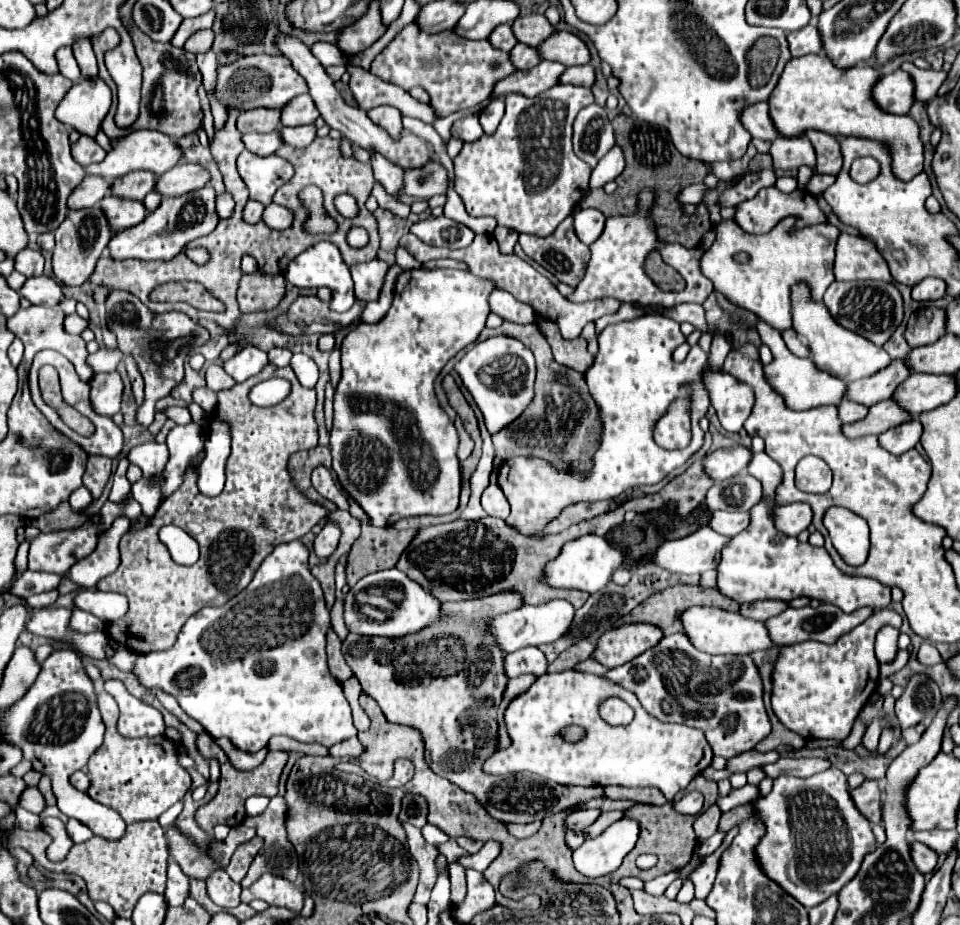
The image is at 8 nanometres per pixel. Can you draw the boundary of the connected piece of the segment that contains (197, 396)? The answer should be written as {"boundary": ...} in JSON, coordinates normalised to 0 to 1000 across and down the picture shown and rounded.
{"boundary":[[[216,418],[203,421],[200,430],[215,446],[221,445],[226,437],[226,425]]]}

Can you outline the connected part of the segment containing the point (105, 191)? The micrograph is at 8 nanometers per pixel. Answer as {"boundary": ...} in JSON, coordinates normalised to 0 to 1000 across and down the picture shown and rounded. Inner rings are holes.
{"boundary":[[[90,190],[85,195],[85,199],[71,214],[71,223],[90,225],[90,223],[104,221],[106,214],[115,210],[115,199],[117,199],[117,195],[110,195],[106,190]]]}

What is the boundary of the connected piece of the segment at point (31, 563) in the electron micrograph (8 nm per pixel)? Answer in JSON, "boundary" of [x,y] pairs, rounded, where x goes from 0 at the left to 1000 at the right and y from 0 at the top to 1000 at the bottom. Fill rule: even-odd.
{"boundary":[[[135,538],[135,541],[133,541],[133,545],[129,545],[129,549],[125,549],[125,545],[119,545],[119,543],[115,543],[115,541],[113,541],[113,543],[106,547],[106,551],[104,551],[104,564],[102,564],[102,566],[98,566],[96,562],[92,562],[92,564],[88,564],[88,566],[85,566],[83,571],[79,571],[79,573],[65,573],[65,575],[40,577],[40,579],[31,586],[29,597],[29,615],[69,623],[69,618],[75,614],[75,610],[77,610],[77,608],[81,608],[81,605],[90,603],[94,597],[98,597],[98,592],[100,592],[100,588],[102,588],[102,579],[104,579],[106,575],[115,573],[115,569],[117,569],[119,560],[121,560],[121,558],[125,558],[125,556],[131,556],[131,558],[138,562],[135,573],[140,573],[140,571],[150,571],[150,569],[152,569],[152,564],[154,564],[154,560],[150,558],[150,554],[148,554],[146,545],[144,545],[140,538]]]}

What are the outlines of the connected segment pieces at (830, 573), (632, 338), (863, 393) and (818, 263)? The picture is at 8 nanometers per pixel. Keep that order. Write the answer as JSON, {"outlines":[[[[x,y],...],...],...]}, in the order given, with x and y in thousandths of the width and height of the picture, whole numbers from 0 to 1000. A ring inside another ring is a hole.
{"outlines":[[[[785,491],[779,502],[779,510],[790,517],[796,525],[796,538],[788,545],[781,556],[781,569],[763,582],[763,586],[752,595],[752,608],[748,612],[748,638],[775,653],[785,649],[810,646],[810,649],[827,649],[833,644],[850,646],[860,653],[869,653],[879,662],[890,662],[898,655],[906,655],[910,659],[923,657],[927,649],[927,636],[908,625],[885,625],[877,621],[860,592],[850,592],[842,586],[833,586],[829,579],[819,579],[810,575],[806,569],[806,536],[808,528],[815,521],[815,506],[800,491]]],[[[673,339],[656,348],[635,350],[625,359],[625,378],[617,398],[610,402],[615,426],[625,441],[629,458],[627,480],[619,491],[619,506],[615,515],[608,517],[600,506],[590,510],[556,493],[527,497],[519,510],[519,523],[533,547],[529,566],[535,566],[546,579],[552,579],[563,575],[592,545],[640,541],[654,528],[685,523],[729,486],[733,480],[733,467],[727,456],[735,450],[740,439],[740,430],[729,411],[738,383],[731,381],[729,374],[721,374],[715,389],[704,394],[700,381],[710,370],[715,370],[715,363],[708,359],[708,350],[690,339]],[[710,413],[719,413],[721,417],[721,478],[713,486],[692,486],[679,476],[679,465],[683,454],[706,426]]],[[[935,387],[929,389],[927,396],[919,398],[919,402],[913,402],[910,406],[894,413],[883,415],[883,432],[890,432],[894,437],[906,439],[919,432],[927,432],[931,428],[931,422],[935,415],[940,415],[950,404],[948,396]]],[[[821,234],[819,238],[810,240],[802,251],[798,251],[798,255],[781,255],[779,251],[773,251],[773,246],[769,244],[767,238],[752,238],[746,244],[746,259],[740,266],[740,270],[733,272],[731,277],[731,296],[735,301],[740,301],[744,305],[744,311],[754,318],[760,326],[785,337],[788,342],[796,344],[802,352],[806,352],[808,357],[819,357],[823,355],[823,309],[831,303],[840,303],[846,311],[846,320],[848,324],[856,324],[860,311],[869,305],[869,294],[867,294],[867,285],[869,285],[869,268],[871,268],[871,259],[873,259],[873,246],[867,242],[850,242],[850,244],[840,244],[835,249],[823,251],[823,246],[829,242],[827,234]],[[777,272],[781,277],[779,283],[767,283],[767,275]]]]}

